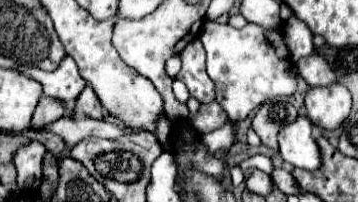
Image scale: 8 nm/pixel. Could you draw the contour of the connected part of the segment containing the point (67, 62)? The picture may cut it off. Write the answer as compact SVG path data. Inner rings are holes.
M66 55L62 59L62 63L58 65L58 69L52 71L52 73L46 73L46 71L40 71L40 69L28 69L28 67L22 67L22 65L18 65L16 71L36 79L38 83L44 85L46 95L64 99L66 103L72 103L80 95L80 91L86 87L84 79L78 73L76 61L70 55Z

